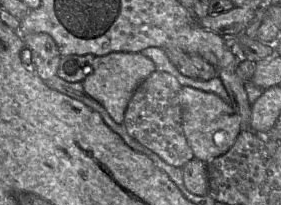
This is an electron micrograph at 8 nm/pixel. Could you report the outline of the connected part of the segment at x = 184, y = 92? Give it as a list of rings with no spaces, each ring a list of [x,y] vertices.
[[[181,86],[179,100],[183,132],[196,159],[208,163],[233,146],[241,131],[241,122],[231,102],[224,101],[214,93],[187,86]]]

